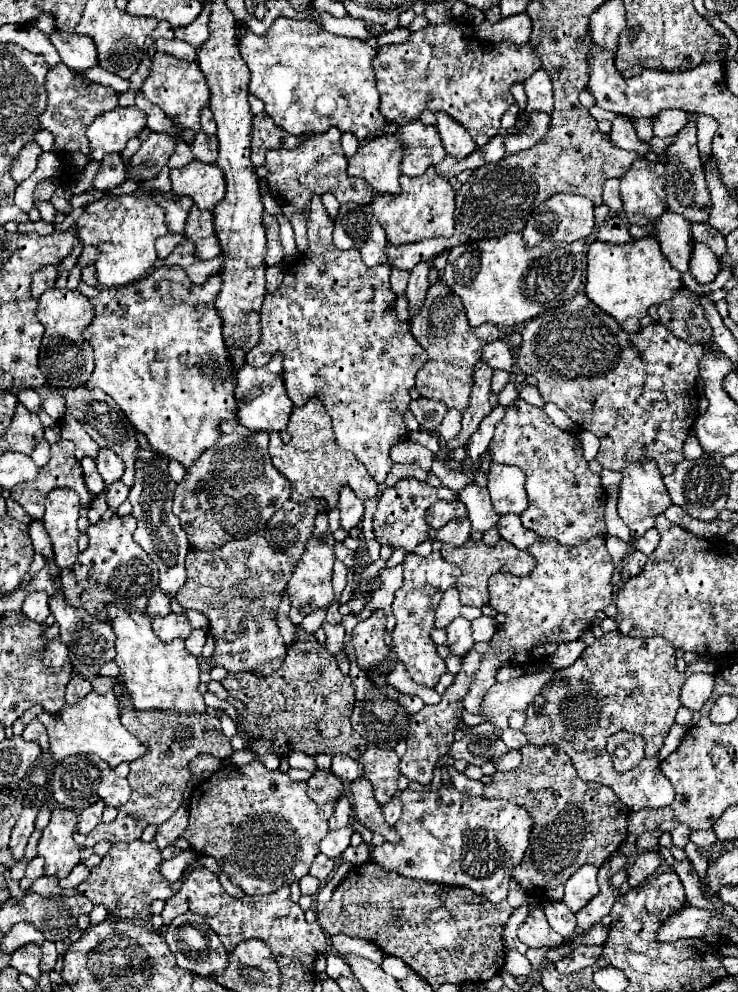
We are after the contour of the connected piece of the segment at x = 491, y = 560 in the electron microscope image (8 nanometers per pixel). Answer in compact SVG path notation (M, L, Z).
M468 540L464 546L452 546L452 544L442 544L442 558L448 562L454 562L456 566L460 566L462 576L458 578L458 582L454 584L454 588L460 594L460 602L464 606L476 606L482 608L488 604L488 578L498 572L512 572L516 576L528 576L532 572L532 564L536 564L536 560L528 554L522 552L518 548L514 548L510 542L506 540L498 540L496 546L488 546L482 540Z

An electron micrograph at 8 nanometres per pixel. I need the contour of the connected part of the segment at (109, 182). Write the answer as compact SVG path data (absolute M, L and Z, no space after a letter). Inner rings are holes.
M108 154L102 158L92 186L96 190L112 190L112 188L120 186L124 180L126 180L126 172L124 172L120 154Z

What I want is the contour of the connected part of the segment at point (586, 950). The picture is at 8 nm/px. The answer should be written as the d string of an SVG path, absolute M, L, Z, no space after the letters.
M576 946L570 956L556 962L556 968L564 974L580 972L586 966L592 966L598 960L598 956L602 956L602 946Z

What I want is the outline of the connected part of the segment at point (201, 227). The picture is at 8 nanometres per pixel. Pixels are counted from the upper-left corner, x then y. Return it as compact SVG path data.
M196 206L190 208L186 228L184 228L186 240L194 244L194 254L200 260L208 260L220 254L220 244L214 232L214 218L212 212L200 210Z

